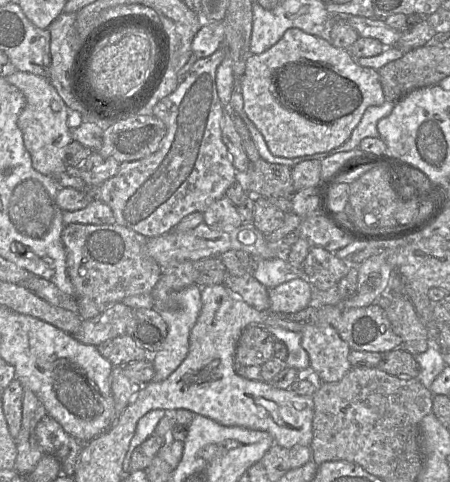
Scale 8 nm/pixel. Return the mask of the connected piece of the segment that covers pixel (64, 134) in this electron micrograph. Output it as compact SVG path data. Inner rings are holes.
M15 71L13 74L6 76L5 79L18 88L26 99L26 105L20 113L17 123L33 167L46 176L61 173L66 168L64 162L66 147L72 141L72 130L68 126L68 107L48 78Z

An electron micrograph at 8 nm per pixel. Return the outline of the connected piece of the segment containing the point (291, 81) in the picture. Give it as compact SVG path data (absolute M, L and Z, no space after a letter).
M298 28L288 29L276 44L263 53L251 54L246 61L245 72L240 78L240 86L243 96L244 111L247 117L263 135L271 153L274 156L283 158L296 158L300 156L312 155L327 152L339 147L349 139L352 131L359 124L365 110L368 107L380 106L386 101L377 70L360 66L356 63L356 59L352 57L347 50L337 48L329 41L321 37L308 34Z

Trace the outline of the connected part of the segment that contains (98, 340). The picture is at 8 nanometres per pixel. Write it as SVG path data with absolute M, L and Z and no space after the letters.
M122 302L116 303L98 316L82 320L79 329L72 335L84 344L98 346L112 338L126 334L132 309Z

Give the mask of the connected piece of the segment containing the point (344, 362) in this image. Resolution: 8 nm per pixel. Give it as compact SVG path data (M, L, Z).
M306 324L301 334L301 345L308 353L310 359L311 377L313 377L317 383L338 382L352 369L349 362L351 349L332 326Z

